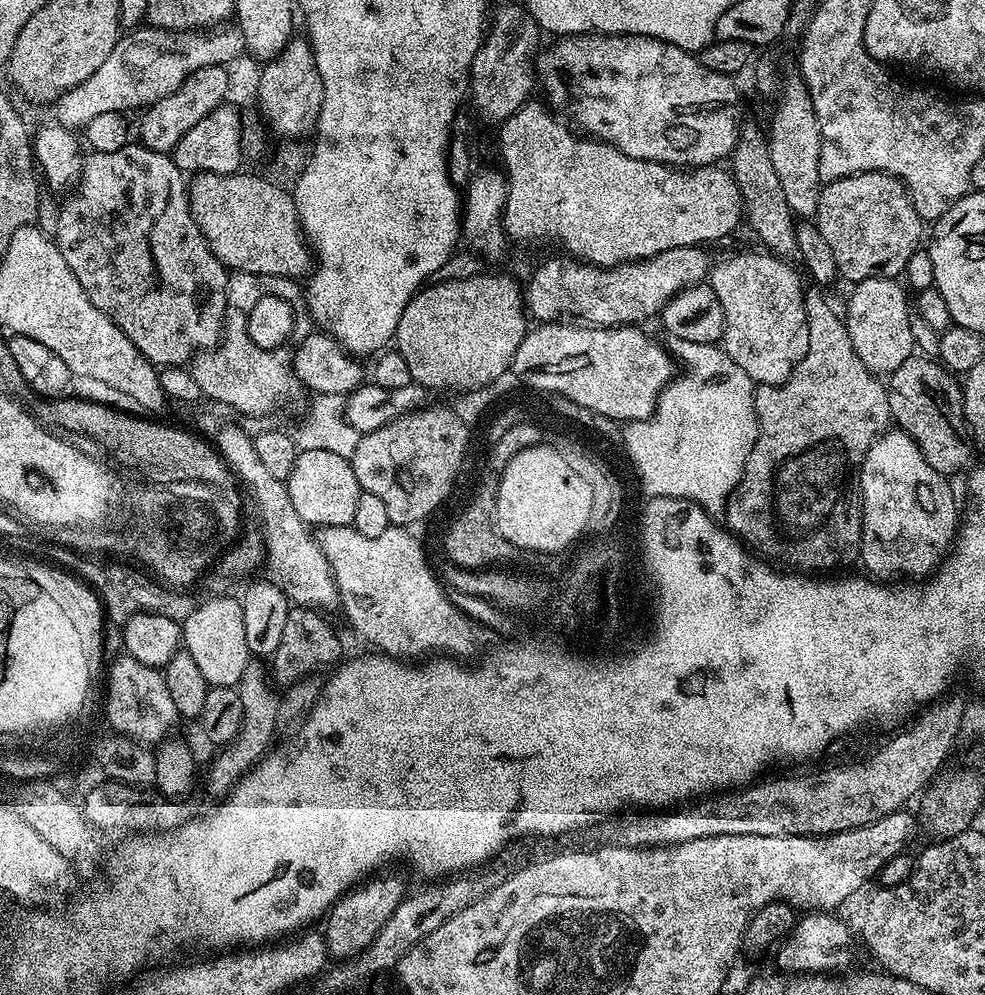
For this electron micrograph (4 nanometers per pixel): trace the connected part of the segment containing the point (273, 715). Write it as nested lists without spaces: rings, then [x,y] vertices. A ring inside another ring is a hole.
[[[249,663],[248,669],[242,674],[238,685],[244,711],[242,726],[238,730],[236,739],[223,745],[217,751],[220,753],[213,758],[212,765],[208,768],[208,792],[212,796],[216,796],[215,798],[227,796],[236,783],[247,772],[250,772],[254,765],[259,764],[260,759],[273,747],[274,741],[277,739],[277,737],[275,738],[276,724],[278,725],[280,720],[278,696],[272,693],[273,685],[266,675],[265,669],[263,672],[256,664],[259,663]]]

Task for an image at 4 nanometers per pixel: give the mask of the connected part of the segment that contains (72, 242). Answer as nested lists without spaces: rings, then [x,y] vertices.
[[[129,142],[125,148],[114,154],[92,152],[89,157],[89,160],[87,157],[83,161],[80,179],[63,197],[63,199],[65,198],[64,205],[63,202],[59,205],[58,230],[54,235],[58,250],[62,254],[62,258],[66,258],[66,266],[70,266],[70,270],[74,270],[74,278],[78,278],[78,282],[90,298],[90,302],[94,302],[94,306],[98,306],[98,310],[102,310],[102,314],[106,314],[120,327],[122,334],[126,334],[126,338],[130,338],[130,342],[134,342],[137,350],[151,364],[157,366],[187,365],[197,354],[215,348],[224,335],[224,311],[226,310],[226,290],[230,272],[222,262],[218,262],[218,258],[214,258],[202,230],[198,230],[198,222],[194,222],[194,214],[190,210],[188,201],[188,184],[185,173],[181,172],[179,166],[172,161],[169,153],[155,152],[145,148],[140,142]]]

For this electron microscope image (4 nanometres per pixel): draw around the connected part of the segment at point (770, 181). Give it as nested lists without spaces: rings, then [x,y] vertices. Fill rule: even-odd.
[[[748,123],[741,127],[730,157],[730,171],[740,187],[742,212],[746,217],[746,224],[756,231],[757,238],[765,244],[761,245],[771,255],[781,258],[795,257],[797,251],[794,217],[786,197],[782,194],[778,174],[774,174],[774,166],[768,153],[768,138],[763,127],[760,129],[758,125]]]

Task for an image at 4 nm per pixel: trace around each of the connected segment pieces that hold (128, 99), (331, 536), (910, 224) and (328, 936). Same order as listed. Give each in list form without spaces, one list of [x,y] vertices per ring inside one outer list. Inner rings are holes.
[[[137,26],[121,35],[114,50],[110,50],[110,58],[106,58],[106,62],[102,62],[102,66],[98,66],[98,70],[90,74],[90,78],[86,78],[86,82],[74,86],[69,92],[64,92],[57,98],[54,102],[55,119],[64,128],[80,130],[90,122],[90,118],[98,118],[98,114],[127,113],[128,108],[144,110],[167,95],[174,94],[182,86],[182,82],[196,70],[206,66],[228,66],[231,60],[238,59],[240,55],[245,55],[245,52],[244,39],[239,27],[236,26],[213,26],[207,30],[187,32],[174,32],[171,28],[155,26]]]
[[[326,526],[319,529],[318,541],[322,554],[336,579],[339,607],[344,608],[349,626],[366,643],[373,644],[377,653],[401,662],[416,662],[433,654],[464,658],[460,656],[468,656],[476,648],[476,636],[472,633],[473,621],[450,599],[440,576],[424,561],[423,546],[408,531],[404,526],[390,526],[382,530],[378,538],[366,538],[366,534],[358,534],[358,530],[351,526]]]
[[[863,172],[827,181],[820,190],[814,223],[822,238],[826,238],[826,243],[830,245],[837,273],[841,277],[845,276],[846,279],[852,280],[851,282],[879,276],[899,277],[903,273],[906,262],[910,262],[910,254],[921,251],[920,239],[926,236],[925,221],[920,219],[918,210],[914,210],[912,199],[904,189],[904,183],[885,172]]]
[[[373,874],[367,877],[363,882],[357,884],[352,891],[341,896],[328,909],[322,930],[329,957],[333,961],[350,960],[364,952],[366,946],[370,946],[370,942],[374,942],[378,930],[382,930],[382,926],[386,926],[390,914],[394,914],[394,910],[404,899],[406,887],[404,888],[403,882],[396,876],[380,875]]]

